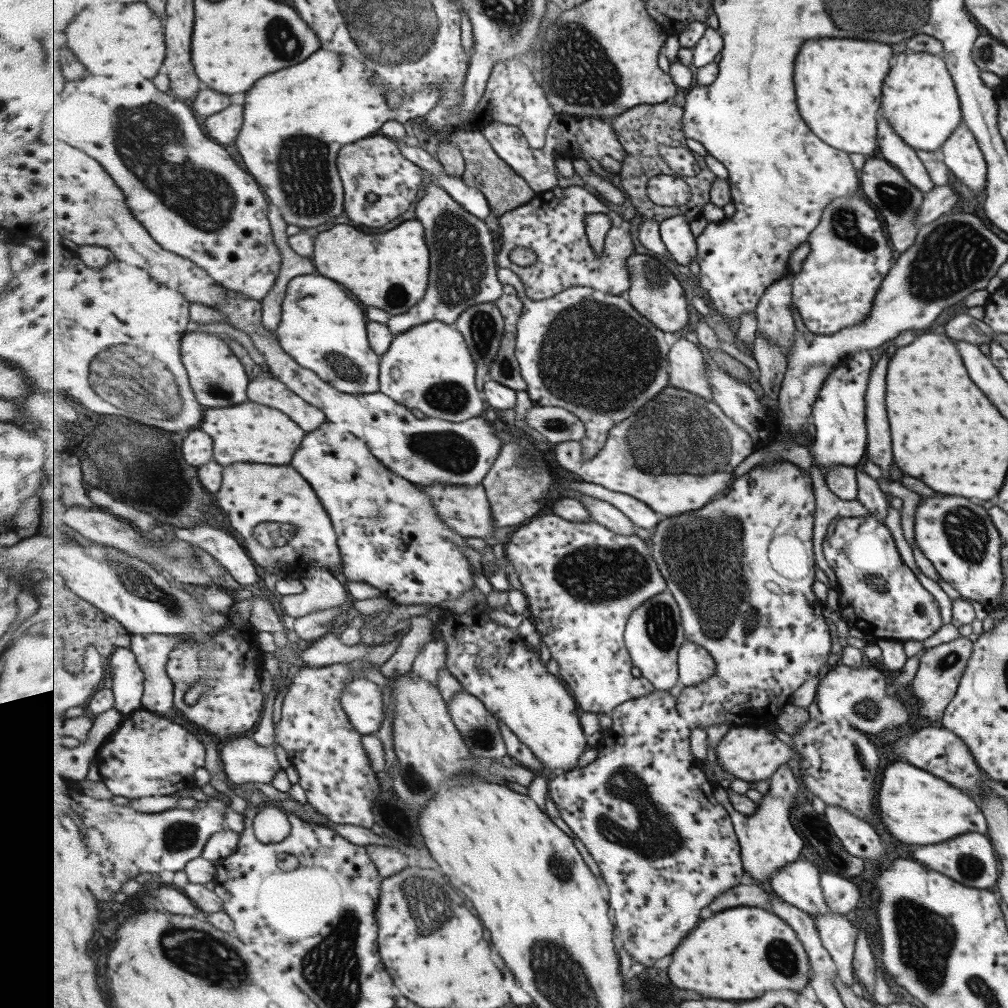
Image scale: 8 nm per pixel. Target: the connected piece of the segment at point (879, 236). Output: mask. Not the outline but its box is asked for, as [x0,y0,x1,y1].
[792,196,893,336]

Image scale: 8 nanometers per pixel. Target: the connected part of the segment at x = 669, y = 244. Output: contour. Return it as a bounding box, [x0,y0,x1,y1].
[660,216,699,269]

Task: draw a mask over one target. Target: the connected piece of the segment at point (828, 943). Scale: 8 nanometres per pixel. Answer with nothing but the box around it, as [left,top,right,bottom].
[812,913,859,987]

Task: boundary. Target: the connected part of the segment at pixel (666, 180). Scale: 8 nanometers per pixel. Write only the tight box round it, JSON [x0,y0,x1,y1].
[648,175,692,207]

